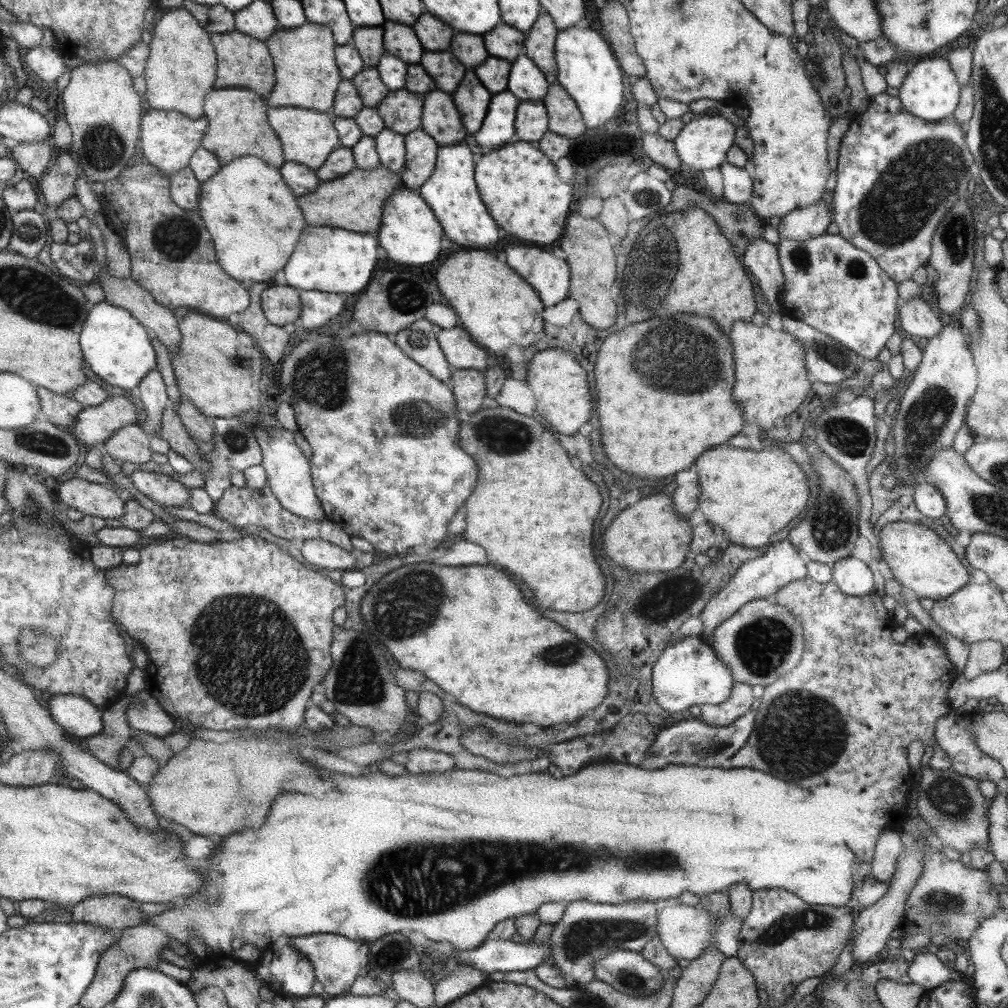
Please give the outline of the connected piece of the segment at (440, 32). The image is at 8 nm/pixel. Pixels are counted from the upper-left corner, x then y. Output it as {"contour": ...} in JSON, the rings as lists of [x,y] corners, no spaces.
{"contour":[[[421,14],[413,24],[416,38],[425,52],[445,51],[451,40],[451,28],[429,14]]]}

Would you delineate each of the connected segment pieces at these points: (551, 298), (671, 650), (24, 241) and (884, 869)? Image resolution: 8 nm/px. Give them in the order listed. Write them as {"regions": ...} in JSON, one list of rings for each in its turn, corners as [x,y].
{"regions":[[[[505,246],[505,256],[509,266],[537,290],[544,308],[557,305],[567,296],[567,286],[571,271],[565,260],[557,260],[547,252],[523,246]]],[[[698,636],[684,638],[673,644],[668,643],[664,648],[656,664],[653,665],[653,698],[656,703],[667,713],[681,712],[690,706],[716,705],[723,702],[731,693],[734,685],[732,675],[728,667],[716,657],[711,646],[707,646]]],[[[22,210],[12,219],[14,231],[9,247],[25,258],[35,259],[49,240],[49,222],[35,210]]],[[[887,828],[877,839],[870,863],[870,874],[876,881],[888,882],[894,873],[898,854],[902,851],[902,836],[900,829]]]]}

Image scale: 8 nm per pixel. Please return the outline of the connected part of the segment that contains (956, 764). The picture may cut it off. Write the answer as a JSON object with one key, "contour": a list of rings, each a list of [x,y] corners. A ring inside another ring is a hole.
{"contour":[[[950,709],[948,716],[940,718],[936,725],[936,730],[933,732],[936,745],[950,758],[951,769],[957,774],[975,778],[979,781],[989,781],[996,784],[1002,783],[1004,776],[1004,769],[996,759],[991,758],[989,755],[983,754],[979,747],[973,741],[973,735],[968,732],[966,728],[970,723],[970,717]]]}

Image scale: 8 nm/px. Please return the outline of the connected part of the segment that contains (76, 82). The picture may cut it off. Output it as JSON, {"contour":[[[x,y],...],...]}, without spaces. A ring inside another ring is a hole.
{"contour":[[[85,61],[71,69],[69,84],[59,96],[65,112],[65,120],[72,130],[70,152],[76,157],[84,174],[94,182],[106,183],[116,179],[127,167],[129,158],[135,152],[135,142],[140,138],[139,120],[141,101],[133,90],[131,76],[119,61]]]}

